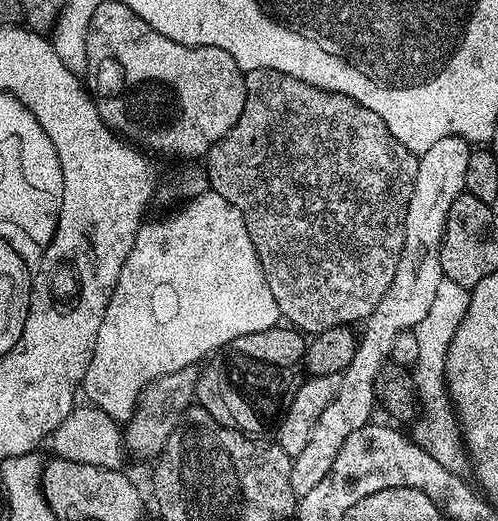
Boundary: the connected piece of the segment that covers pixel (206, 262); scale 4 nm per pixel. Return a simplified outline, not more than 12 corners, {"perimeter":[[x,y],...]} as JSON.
{"perimeter":[[208,190],[141,225],[99,326],[107,411],[282,319]]}

